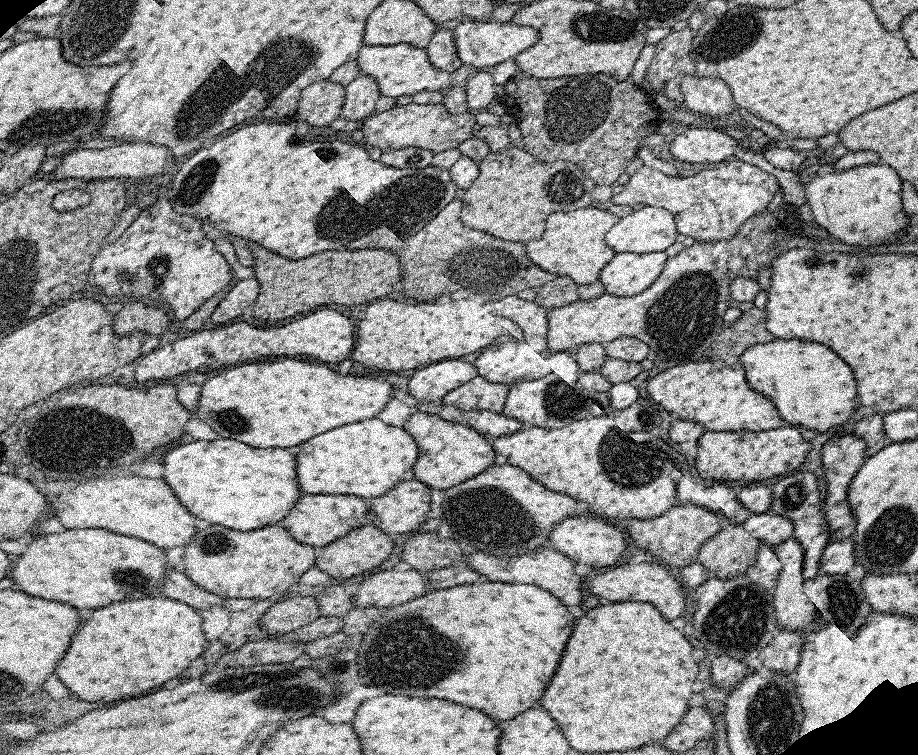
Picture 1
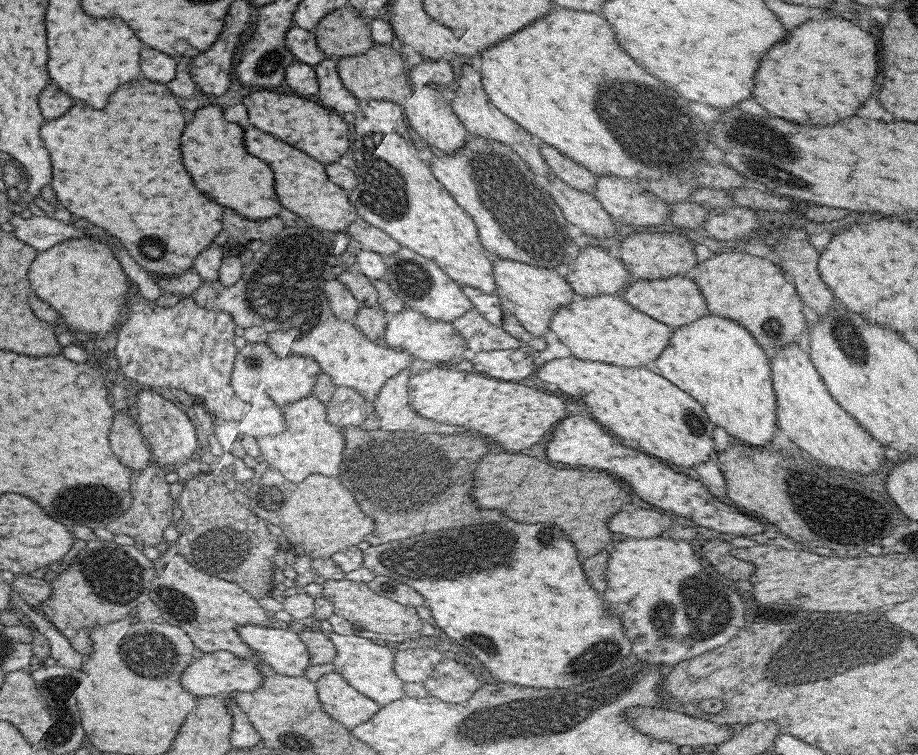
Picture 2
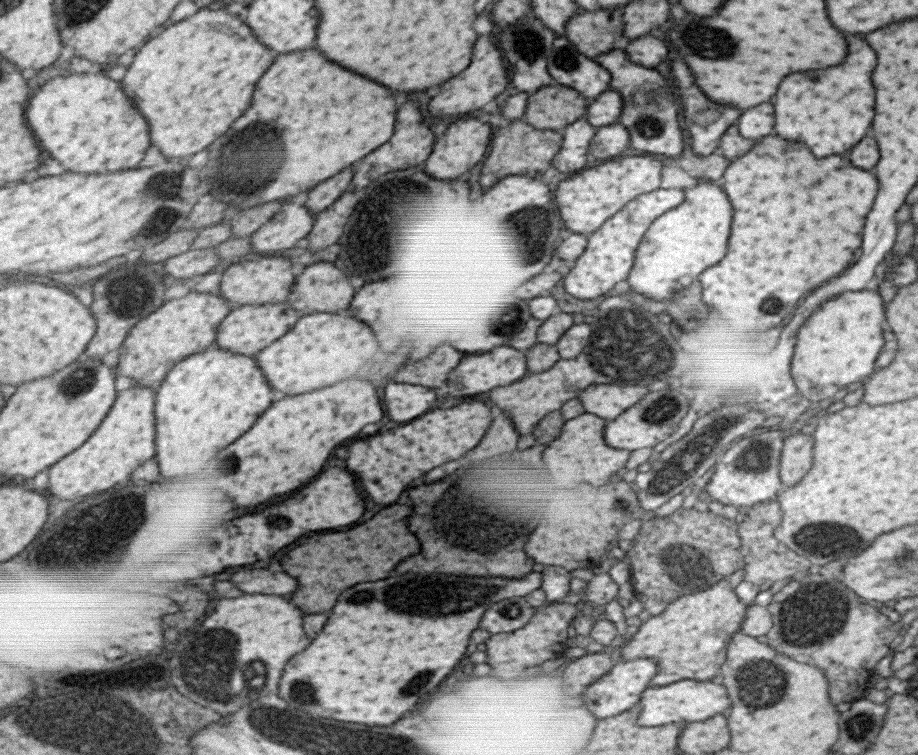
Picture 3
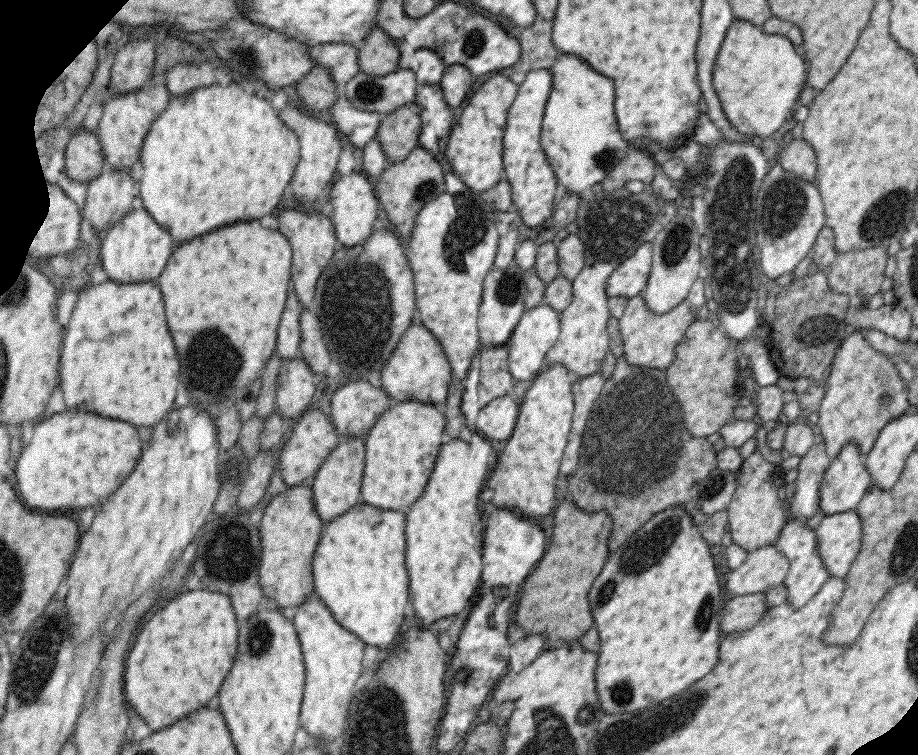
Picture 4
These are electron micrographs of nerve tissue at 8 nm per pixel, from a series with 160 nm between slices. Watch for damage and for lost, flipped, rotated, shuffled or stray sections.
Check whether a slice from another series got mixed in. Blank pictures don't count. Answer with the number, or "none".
none

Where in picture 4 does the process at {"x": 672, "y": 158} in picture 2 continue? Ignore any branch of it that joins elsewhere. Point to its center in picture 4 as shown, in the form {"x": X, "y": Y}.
{"x": 227, "y": 292}

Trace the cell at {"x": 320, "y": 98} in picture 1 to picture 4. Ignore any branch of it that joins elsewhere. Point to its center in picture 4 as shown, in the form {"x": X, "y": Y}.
{"x": 747, "y": 609}

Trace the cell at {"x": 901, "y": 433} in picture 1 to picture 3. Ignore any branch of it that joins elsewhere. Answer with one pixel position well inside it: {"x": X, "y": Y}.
{"x": 753, "y": 124}

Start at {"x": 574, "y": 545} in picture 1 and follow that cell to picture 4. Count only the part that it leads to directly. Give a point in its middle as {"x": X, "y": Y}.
{"x": 355, "y": 210}

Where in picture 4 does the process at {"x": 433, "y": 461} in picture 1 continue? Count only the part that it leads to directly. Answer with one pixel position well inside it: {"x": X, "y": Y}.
{"x": 419, "y": 368}

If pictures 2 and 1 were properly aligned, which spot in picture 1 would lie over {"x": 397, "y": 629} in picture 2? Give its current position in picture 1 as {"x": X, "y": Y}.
{"x": 386, "y": 124}

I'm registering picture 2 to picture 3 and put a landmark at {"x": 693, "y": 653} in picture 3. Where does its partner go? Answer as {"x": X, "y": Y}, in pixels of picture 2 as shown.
{"x": 218, "y": 631}

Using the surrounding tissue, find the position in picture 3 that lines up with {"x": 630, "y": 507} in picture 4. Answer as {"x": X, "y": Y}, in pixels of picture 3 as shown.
{"x": 435, "y": 559}

